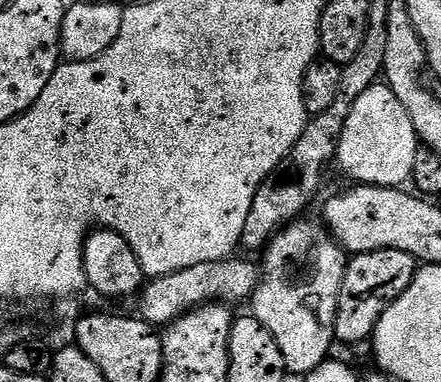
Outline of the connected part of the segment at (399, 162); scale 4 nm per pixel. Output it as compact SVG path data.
M378 81L366 89L350 111L342 131L336 163L360 185L375 187L405 186L412 178L420 142L410 115L386 83Z

